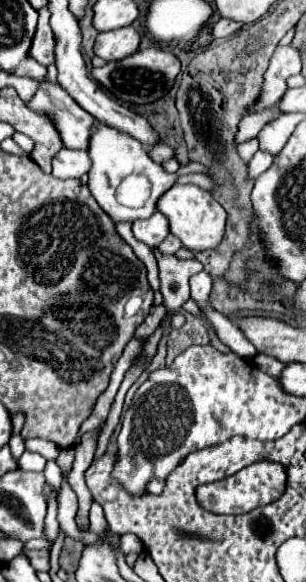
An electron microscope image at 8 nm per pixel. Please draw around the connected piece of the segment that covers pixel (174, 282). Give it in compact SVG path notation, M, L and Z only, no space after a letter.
M153 248L153 254L157 258L159 266L159 278L161 278L161 294L163 294L163 306L167 310L181 310L181 304L189 300L189 278L203 270L203 264L199 260L179 260L173 254L163 254L157 248Z

